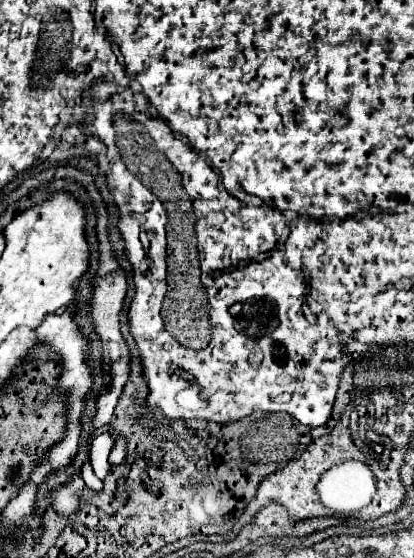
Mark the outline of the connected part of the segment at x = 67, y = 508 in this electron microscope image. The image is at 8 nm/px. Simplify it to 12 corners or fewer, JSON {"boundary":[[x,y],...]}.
{"boundary":[[81,477],[53,493],[53,509],[71,515],[79,509],[77,499],[85,489]]}

